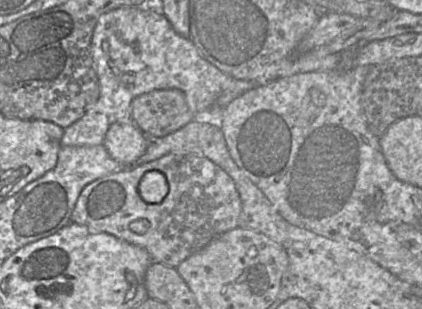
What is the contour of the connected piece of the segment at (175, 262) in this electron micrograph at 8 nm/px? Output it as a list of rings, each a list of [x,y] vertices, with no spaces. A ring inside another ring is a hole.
[[[169,153],[154,161],[137,162],[132,166],[126,166],[119,172],[106,175],[87,184],[76,201],[71,222],[108,233],[141,247],[149,253],[153,262],[176,269],[181,262],[207,246],[218,236],[238,228],[241,211],[242,204],[239,193],[233,180],[223,169],[204,157]],[[149,171],[161,172],[167,180],[169,191],[160,203],[147,203],[138,193],[141,178]]]

